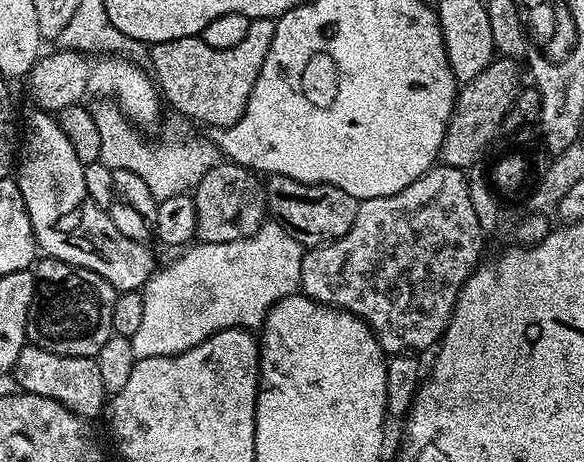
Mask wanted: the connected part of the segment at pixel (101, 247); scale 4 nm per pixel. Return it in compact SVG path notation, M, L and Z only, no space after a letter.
M39 108L33 109L28 118L28 131L23 131L22 141L18 152L16 166L16 181L19 191L22 192L26 212L30 216L32 231L36 237L36 245L49 258L57 258L71 266L86 268L102 280L109 282L117 292L139 291L148 283L158 269L158 261L152 255L151 245L135 242L126 236L114 224L111 213L105 207L94 204L86 192L85 163L78 160L70 140L62 132L59 117L53 116L49 111Z

